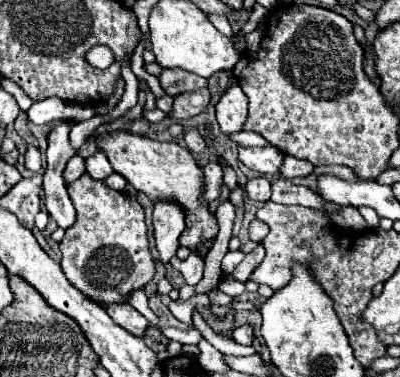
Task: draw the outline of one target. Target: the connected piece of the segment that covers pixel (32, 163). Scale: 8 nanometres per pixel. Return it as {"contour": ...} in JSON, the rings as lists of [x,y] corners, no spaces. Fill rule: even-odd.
{"contour":[[[28,147],[28,151],[26,151],[26,169],[30,169],[30,171],[40,171],[42,169],[42,165],[40,165],[40,151],[36,149],[36,147]]]}

